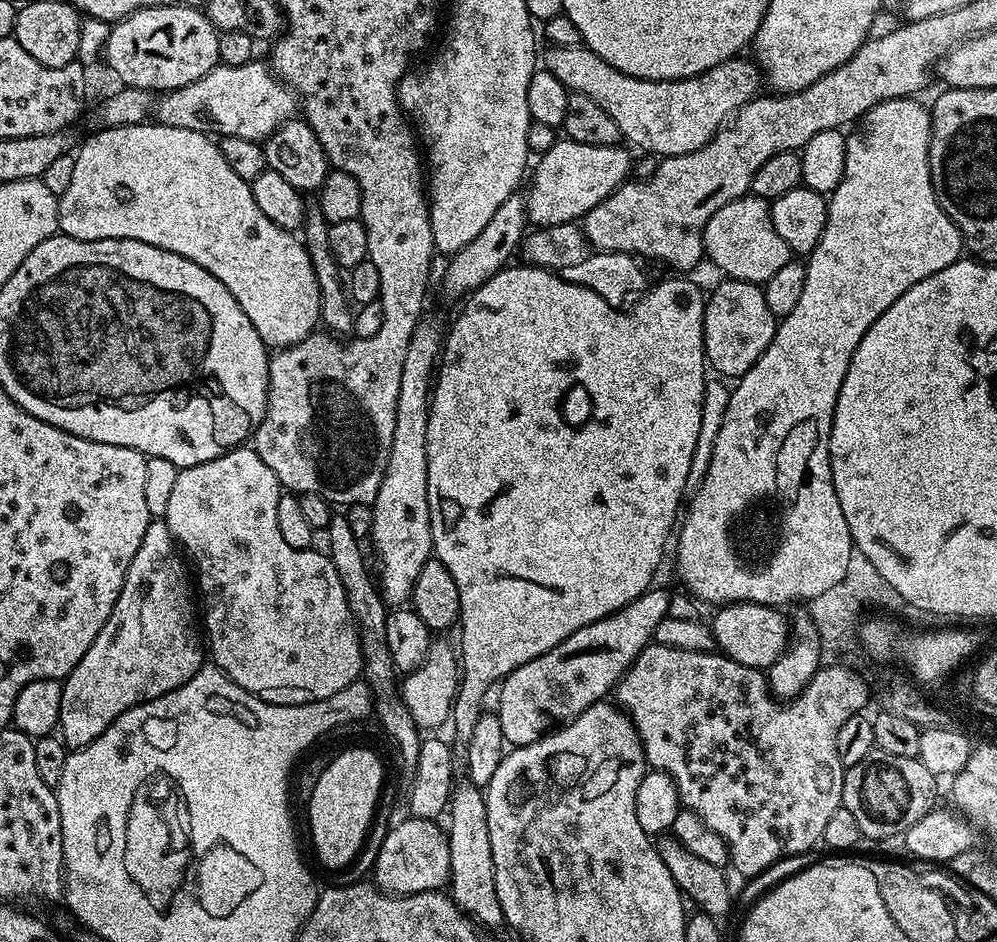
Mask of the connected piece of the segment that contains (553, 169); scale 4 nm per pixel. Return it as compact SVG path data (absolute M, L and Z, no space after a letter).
M567 138L557 139L556 144L550 146L550 150L546 150L546 154L542 154L535 161L536 169L534 169L535 164L531 169L532 185L526 188L529 221L536 228L549 228L559 224L583 221L587 212L594 210L598 202L605 200L629 179L633 163L633 153L624 146L586 146L582 142L574 142Z

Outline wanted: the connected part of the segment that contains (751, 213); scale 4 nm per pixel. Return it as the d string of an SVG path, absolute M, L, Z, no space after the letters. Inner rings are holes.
M751 194L739 196L734 202L726 202L726 206L722 206L722 210L718 210L718 214L714 214L714 218L710 218L710 222L706 222L704 227L704 254L709 261L712 259L714 267L721 268L724 271L725 277L745 280L761 286L770 278L774 278L774 273L777 270L782 270L782 266L786 266L786 262L793 259L794 256L790 246L786 246L786 242L782 242L778 230L774 230L769 201Z

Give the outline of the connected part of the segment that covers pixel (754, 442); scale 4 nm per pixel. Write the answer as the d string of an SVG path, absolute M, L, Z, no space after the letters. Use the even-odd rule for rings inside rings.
M905 98L903 100L887 100L878 106L874 106L867 114L861 116L858 123L847 133L848 141L846 142L846 170L842 182L838 182L836 189L827 197L828 217L826 218L826 230L822 234L822 238L818 242L818 246L814 246L814 250L806 260L806 287L802 289L802 298L798 302L798 306L794 306L794 311L789 316L783 317L777 323L776 333L770 342L770 346L758 358L758 362L754 362L754 366L750 366L750 370L744 373L735 381L734 387L728 394L728 405L726 406L726 414L722 418L722 426L718 430L718 438L714 438L714 454L710 454L710 466L704 475L704 481L700 487L691 493L690 499L686 504L686 515L682 520L682 527L679 529L678 535L674 540L674 548L676 544L676 572L680 575L680 580L697 596L700 600L705 600L711 606L723 606L726 604L766 604L769 606L784 606L780 604L792 604L795 600L803 600L803 602L812 601L820 594L826 593L832 586L836 586L842 582L842 578L846 575L846 568L850 564L850 556L853 552L854 545L852 543L852 535L850 534L850 526L846 526L846 514L842 514L842 506L838 506L838 494L834 490L834 482L832 481L832 467L830 466L830 458L828 457L828 447L830 446L830 430L832 429L832 415L836 409L838 402L838 394L842 390L842 382L846 378L846 370L850 370L850 358L854 358L854 350L858 350L858 342L862 342L862 338L866 334L866 330L870 330L870 326L874 326L874 322L878 322L878 318L886 310L890 310L890 306L894 306L894 302L898 302L898 298L902 298L902 294L906 294L906 290L910 290L910 286L914 286L918 282L922 282L922 278L930 278L930 274L938 274L938 270L946 270L946 266L955 264L961 259L962 253L966 248L966 241L960 235L958 226L954 226L954 222L946 214L946 210L942 210L942 206L938 202L938 198L934 194L934 186L932 185L932 175L930 174L930 134L932 133L932 114L927 107L924 108L919 104L919 99Z

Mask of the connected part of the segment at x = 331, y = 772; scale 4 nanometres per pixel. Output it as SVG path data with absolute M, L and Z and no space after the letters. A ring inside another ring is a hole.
M348 748L321 770L308 796L308 832L322 863L344 870L360 855L385 781L383 762L368 748Z

